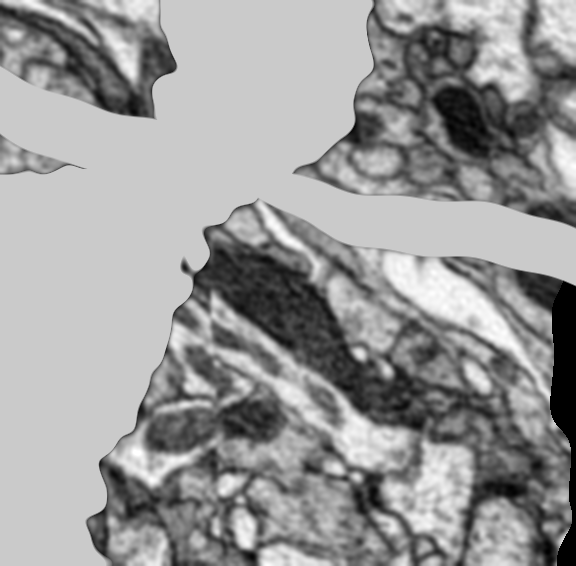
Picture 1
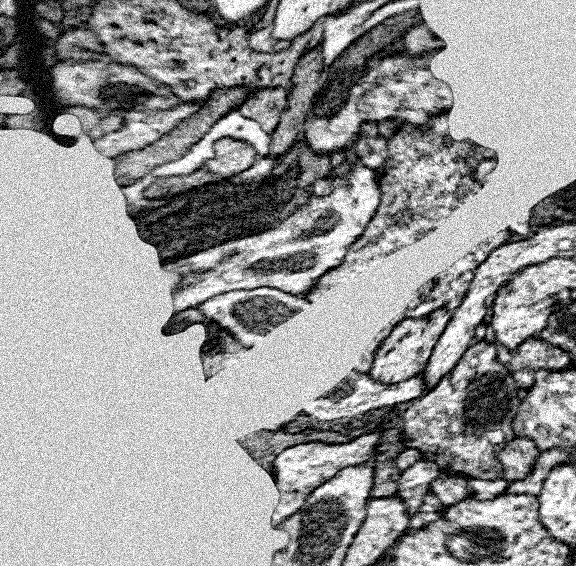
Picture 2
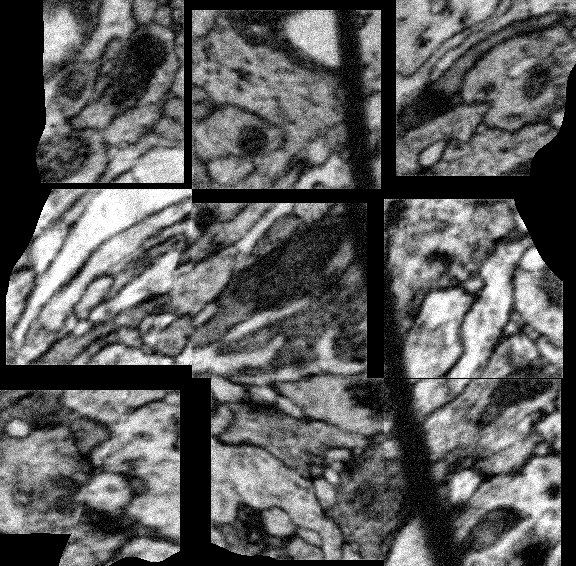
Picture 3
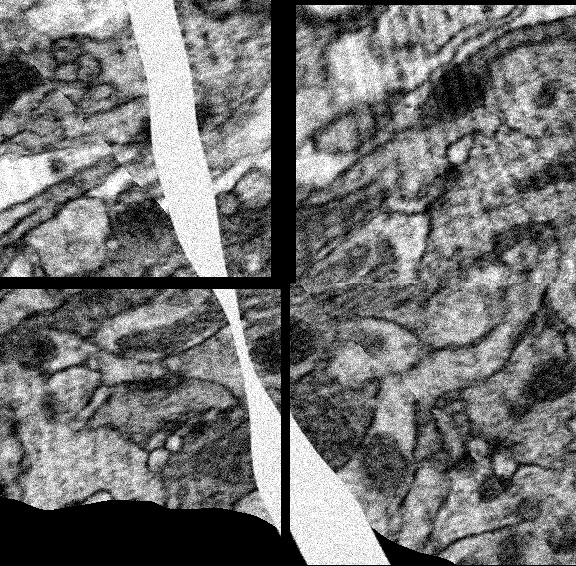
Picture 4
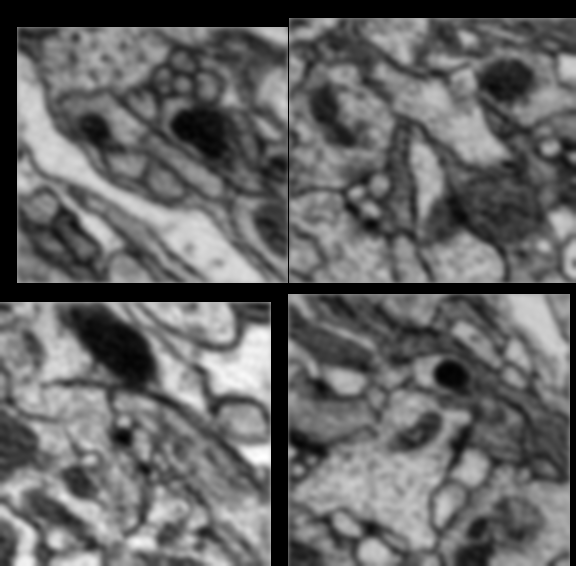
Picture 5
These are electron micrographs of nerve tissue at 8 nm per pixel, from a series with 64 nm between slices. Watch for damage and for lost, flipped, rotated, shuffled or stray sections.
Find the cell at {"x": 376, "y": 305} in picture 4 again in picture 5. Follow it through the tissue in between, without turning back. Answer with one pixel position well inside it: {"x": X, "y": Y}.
{"x": 159, "y": 557}

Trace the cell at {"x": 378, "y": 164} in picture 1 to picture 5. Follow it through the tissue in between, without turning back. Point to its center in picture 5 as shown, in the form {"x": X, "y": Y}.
{"x": 124, "y": 162}

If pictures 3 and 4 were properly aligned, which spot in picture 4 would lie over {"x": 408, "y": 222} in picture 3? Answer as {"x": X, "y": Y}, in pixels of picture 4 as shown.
{"x": 453, "y": 203}

